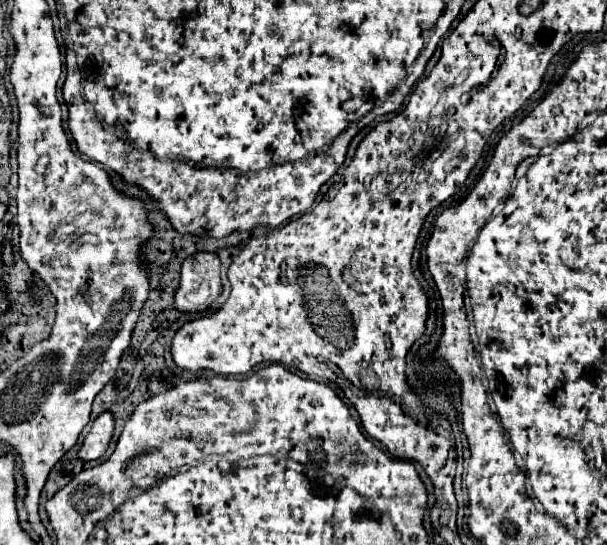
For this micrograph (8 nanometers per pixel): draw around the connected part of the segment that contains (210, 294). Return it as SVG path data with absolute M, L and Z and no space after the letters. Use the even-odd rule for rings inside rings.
M194 253L182 265L180 289L174 307L180 311L204 311L220 295L220 259L216 253Z

